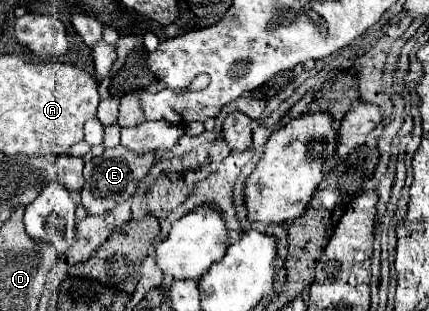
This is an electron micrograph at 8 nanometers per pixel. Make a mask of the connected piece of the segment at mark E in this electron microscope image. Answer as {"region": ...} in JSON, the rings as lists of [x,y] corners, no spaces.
{"region":[[[113,147],[107,149],[101,157],[93,157],[91,161],[85,163],[85,187],[81,189],[81,205],[87,209],[91,215],[101,215],[109,209],[113,209],[117,203],[127,201],[137,187],[137,181],[141,181],[149,169],[155,165],[157,155],[147,153],[147,155],[133,155],[127,147]]]}

